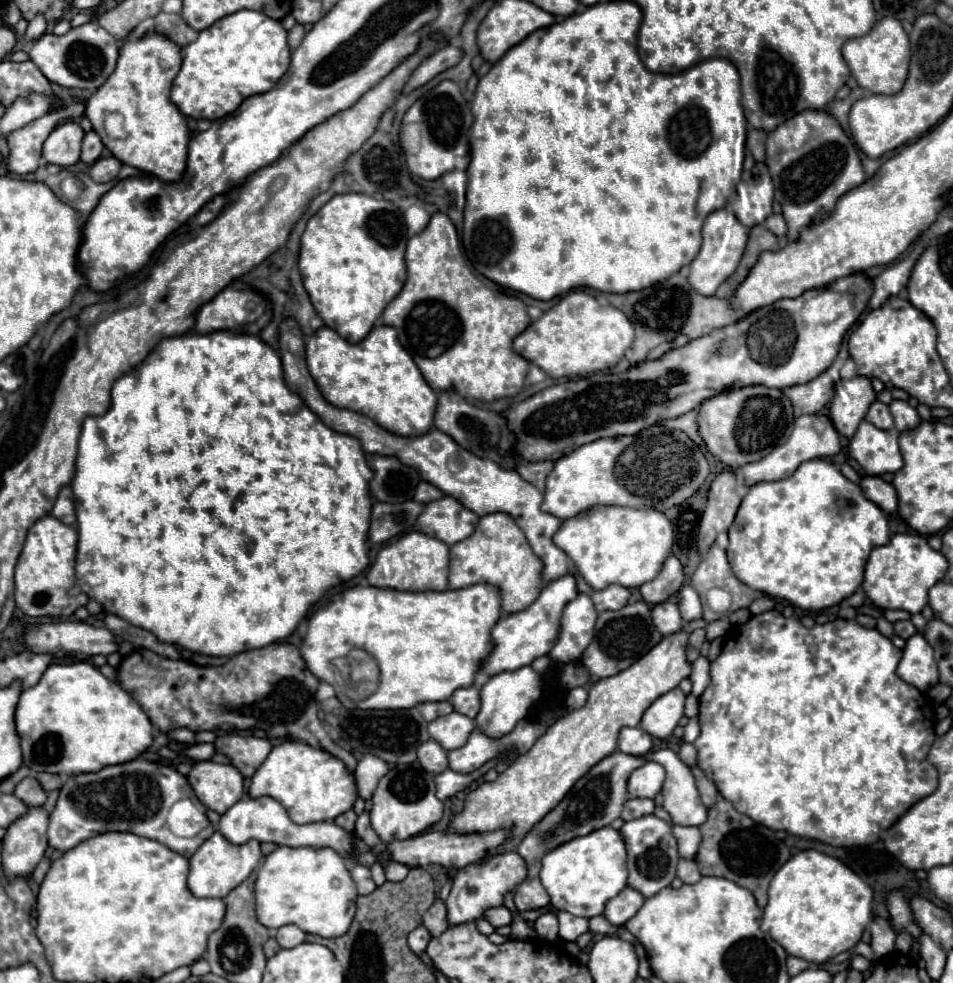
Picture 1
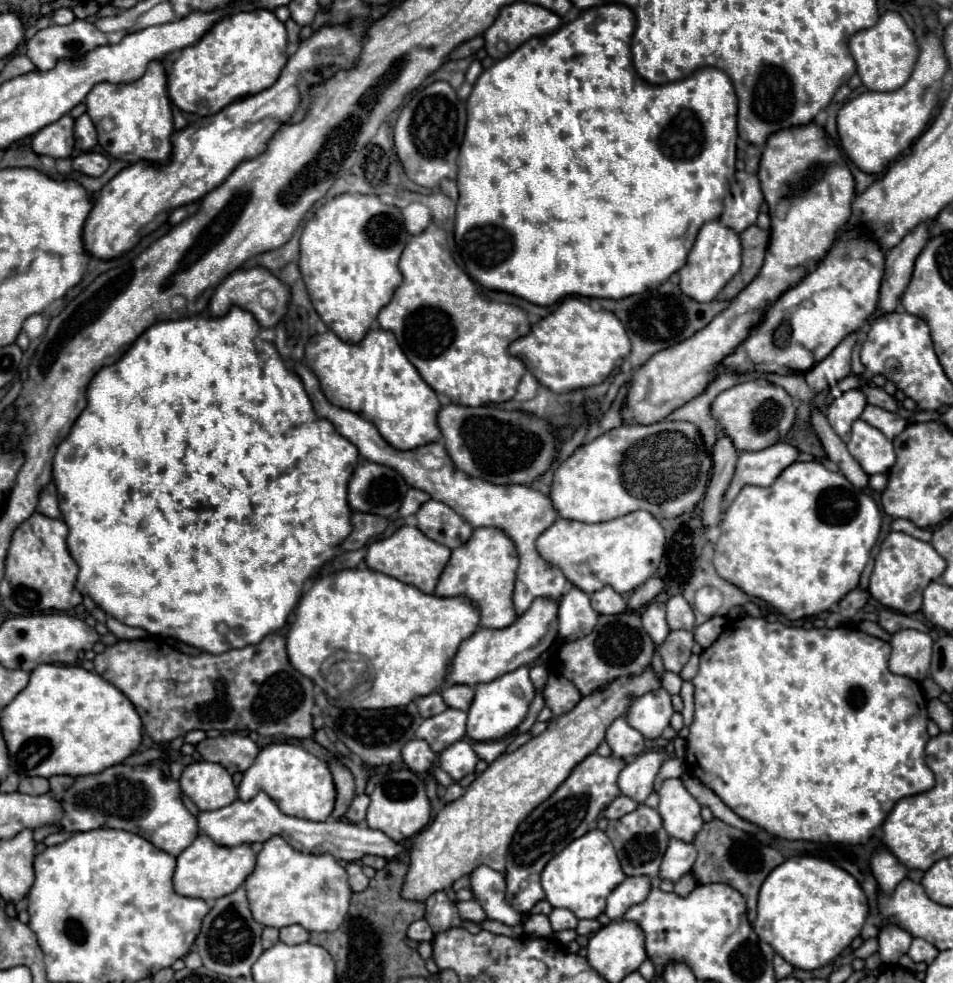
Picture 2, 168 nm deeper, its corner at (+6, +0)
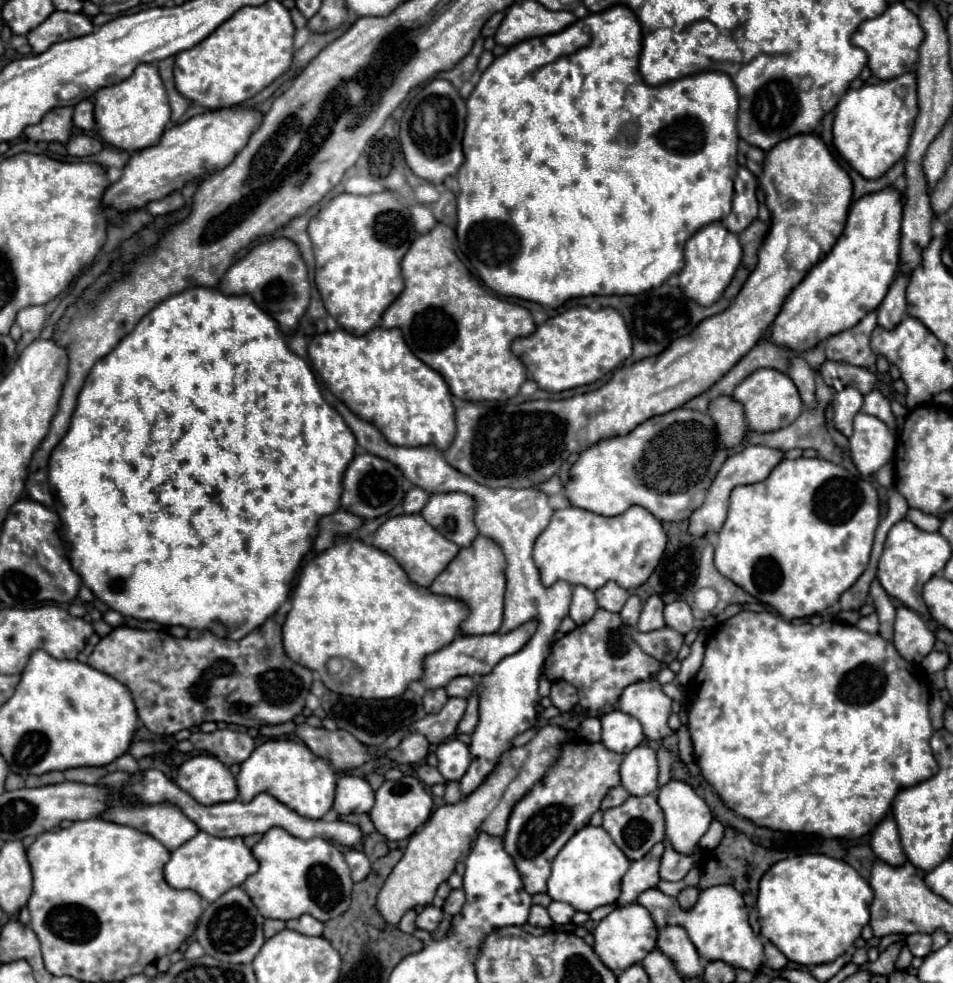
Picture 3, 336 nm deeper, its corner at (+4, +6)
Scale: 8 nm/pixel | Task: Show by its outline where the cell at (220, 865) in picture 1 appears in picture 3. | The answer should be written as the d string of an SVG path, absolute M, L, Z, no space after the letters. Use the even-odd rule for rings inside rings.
M198 831L196 837L180 845L180 849L170 853L170 861L164 865L164 879L174 889L192 889L204 901L212 903L222 897L228 889L242 885L252 873L256 873L258 861L252 857L250 849L240 837L212 837L204 831Z

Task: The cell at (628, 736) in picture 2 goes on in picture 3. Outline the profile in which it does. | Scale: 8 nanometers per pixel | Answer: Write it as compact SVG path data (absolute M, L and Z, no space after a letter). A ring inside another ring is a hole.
M612 711L600 717L602 721L602 745L614 753L628 753L642 743L642 725L622 711Z

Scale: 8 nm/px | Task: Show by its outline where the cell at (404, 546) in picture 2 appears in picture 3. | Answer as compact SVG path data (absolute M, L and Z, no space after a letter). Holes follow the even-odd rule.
M416 513L416 515L398 515L398 517L390 517L388 521L384 521L378 531L374 533L372 545L390 553L400 567L408 573L408 577L422 585L422 587L430 587L430 583L446 569L446 565L458 555L460 547L452 541L448 541L442 533L438 533L430 523L426 523L426 519Z

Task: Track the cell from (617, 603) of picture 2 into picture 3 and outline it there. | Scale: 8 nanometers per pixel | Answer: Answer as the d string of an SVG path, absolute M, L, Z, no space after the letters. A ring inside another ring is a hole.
M608 581L604 587L600 587L596 591L598 607L602 607L606 611L612 611L612 613L618 613L624 607L624 603L626 603L628 597L630 597L630 591L628 589L622 589L614 581Z

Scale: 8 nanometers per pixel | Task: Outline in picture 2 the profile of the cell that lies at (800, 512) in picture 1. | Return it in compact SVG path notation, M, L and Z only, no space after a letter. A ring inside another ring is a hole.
M796 461L786 467L770 487L742 487L724 513L720 531L722 535L714 553L718 575L744 593L764 599L794 621L828 611L830 605L858 587L860 573L880 533L880 509L866 491L856 489L842 473L832 473L822 463Z

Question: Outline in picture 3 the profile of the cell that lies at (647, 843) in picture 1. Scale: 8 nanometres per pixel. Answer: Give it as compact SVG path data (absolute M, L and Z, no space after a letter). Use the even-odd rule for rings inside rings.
M656 795L628 797L624 805L604 811L602 827L608 831L612 841L626 853L628 859L644 857L658 841L664 841L664 815L656 801Z

